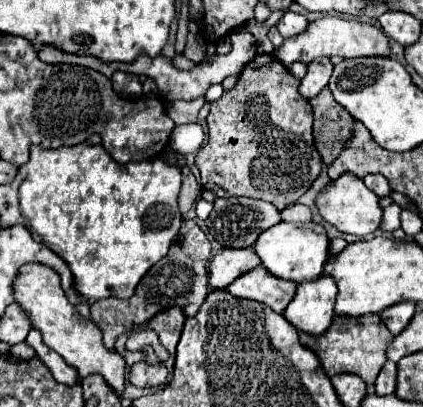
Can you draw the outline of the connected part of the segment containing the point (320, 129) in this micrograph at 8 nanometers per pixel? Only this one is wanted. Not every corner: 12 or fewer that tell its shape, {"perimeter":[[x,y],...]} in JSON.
{"perimeter":[[323,88],[313,106],[315,146],[331,164],[349,134],[353,118]]}

